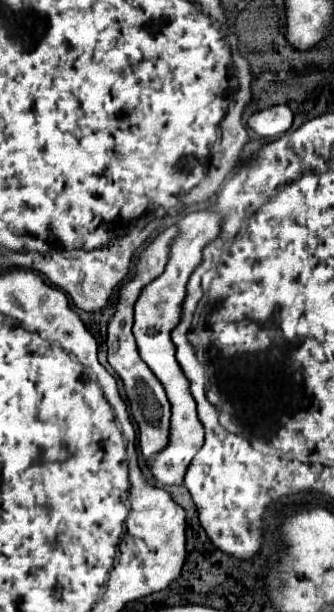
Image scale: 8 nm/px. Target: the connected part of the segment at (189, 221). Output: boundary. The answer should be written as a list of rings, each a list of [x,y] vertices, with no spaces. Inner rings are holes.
[[[200,210],[200,212],[192,212],[188,216],[184,216],[176,228],[178,234],[174,238],[174,242],[170,244],[170,258],[166,262],[164,272],[154,278],[154,282],[150,282],[148,286],[142,288],[136,304],[134,304],[134,338],[136,338],[136,346],[138,352],[142,356],[142,360],[148,364],[148,368],[156,374],[156,378],[162,382],[168,402],[170,402],[170,442],[166,444],[166,450],[160,450],[158,454],[154,454],[154,458],[146,458],[146,466],[152,472],[154,480],[158,482],[158,486],[172,486],[172,484],[182,484],[184,482],[184,474],[186,468],[190,464],[190,460],[194,458],[194,454],[200,450],[202,442],[204,442],[204,430],[202,424],[198,420],[196,414],[196,402],[190,394],[190,384],[186,380],[186,376],[182,374],[176,358],[174,358],[174,344],[170,340],[170,332],[172,328],[178,324],[180,320],[180,312],[182,312],[182,300],[186,296],[186,282],[190,278],[190,274],[194,272],[194,268],[202,262],[202,250],[208,242],[212,242],[218,232],[220,232],[220,222],[222,218],[216,212],[210,210]]]

